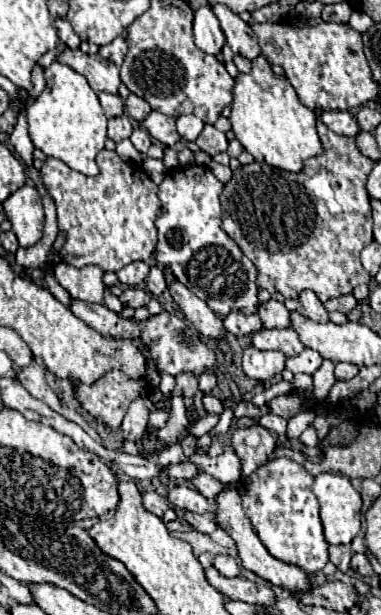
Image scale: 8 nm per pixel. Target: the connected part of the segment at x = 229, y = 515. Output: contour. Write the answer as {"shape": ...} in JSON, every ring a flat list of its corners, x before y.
{"shape":[[224,490,224,492,216,498,216,502,218,502,218,512,216,512,218,526,220,526,222,530,226,530,226,532,236,540,238,554,240,554,242,566,244,566,246,570,252,570,252,572,258,574,260,578,264,578,264,580,268,580,270,584,280,586,280,588,284,588,284,590,288,590,288,592,306,592,306,590,310,588,308,574,306,574,302,568,298,568,298,566,294,566,294,564,286,564,286,562,274,558,274,556,266,550,266,546,264,546,264,544,260,542,260,538,256,536,256,532,254,532,250,520,246,518,244,508,242,508,242,504,240,504,240,494,238,494,236,490]]}

